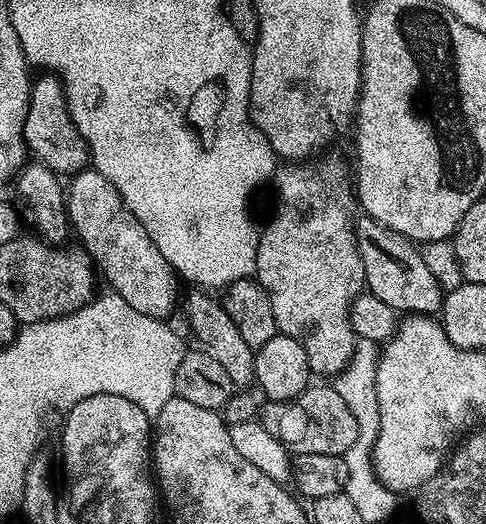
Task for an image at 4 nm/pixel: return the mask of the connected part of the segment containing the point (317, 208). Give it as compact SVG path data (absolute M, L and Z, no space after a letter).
M284 163L277 168L270 178L272 185L272 214L268 217L268 222L263 222L260 231L260 242L258 243L258 255L256 256L255 280L260 282L266 295L270 295L270 307L274 307L274 319L276 328L283 336L290 339L298 339L302 343L302 351L306 351L309 370L313 374L321 373L321 378L332 379L337 373L341 373L348 362L352 360L352 355L356 351L357 335L352 330L350 323L350 311L354 299L365 292L364 268L362 267L362 255L358 255L358 243L356 242L356 227L352 209L348 206L350 201L350 173L340 165L312 165L316 163Z

